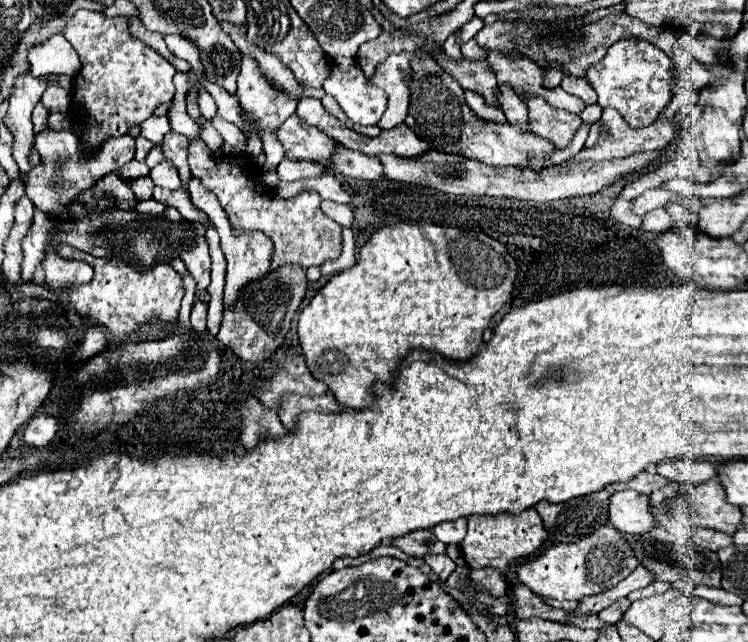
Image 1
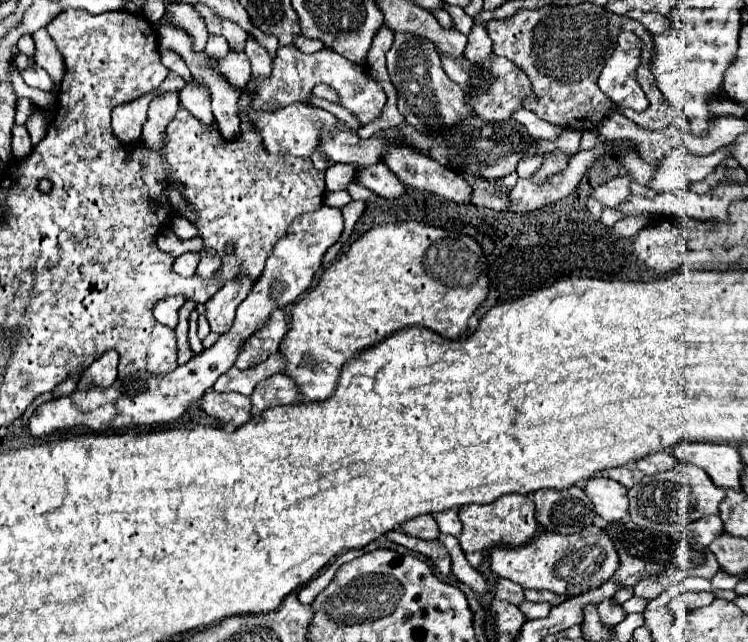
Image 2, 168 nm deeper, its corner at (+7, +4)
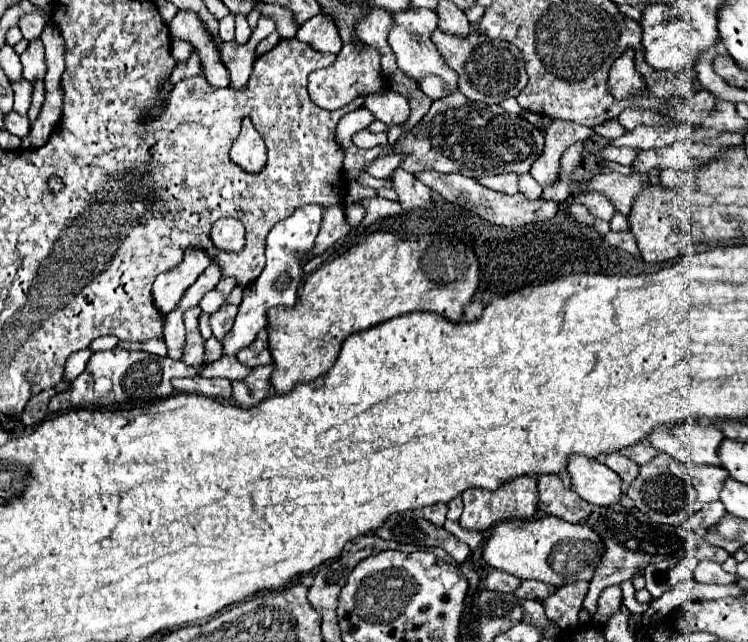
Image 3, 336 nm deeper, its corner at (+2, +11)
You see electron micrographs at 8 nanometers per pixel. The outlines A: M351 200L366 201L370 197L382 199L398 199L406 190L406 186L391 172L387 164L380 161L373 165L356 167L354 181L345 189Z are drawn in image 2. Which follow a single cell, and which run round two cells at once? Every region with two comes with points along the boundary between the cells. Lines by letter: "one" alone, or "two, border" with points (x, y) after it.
A: two, border (354, 180), (365, 187), (377, 195)

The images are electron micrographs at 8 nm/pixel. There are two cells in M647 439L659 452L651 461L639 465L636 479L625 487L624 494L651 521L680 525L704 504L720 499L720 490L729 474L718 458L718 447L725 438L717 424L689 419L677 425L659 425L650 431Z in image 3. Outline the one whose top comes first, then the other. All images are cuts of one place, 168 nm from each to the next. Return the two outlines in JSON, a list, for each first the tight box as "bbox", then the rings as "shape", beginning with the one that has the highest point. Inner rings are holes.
[{"bbox":[647,419,725,466],"shape":[[[689,419],[677,425],[659,425],[650,431],[647,439],[656,451],[666,453],[679,463],[721,466],[718,458],[718,447],[725,438],[720,429],[717,428],[717,424],[712,424],[712,422]]]},{"bbox":[624,452,729,526],"shape":[[[658,452],[651,461],[639,465],[636,479],[625,487],[624,494],[654,523],[675,526],[687,521],[687,518],[702,509],[704,504],[718,501],[726,477],[729,477],[729,474],[722,466],[683,464],[664,452]]]}]

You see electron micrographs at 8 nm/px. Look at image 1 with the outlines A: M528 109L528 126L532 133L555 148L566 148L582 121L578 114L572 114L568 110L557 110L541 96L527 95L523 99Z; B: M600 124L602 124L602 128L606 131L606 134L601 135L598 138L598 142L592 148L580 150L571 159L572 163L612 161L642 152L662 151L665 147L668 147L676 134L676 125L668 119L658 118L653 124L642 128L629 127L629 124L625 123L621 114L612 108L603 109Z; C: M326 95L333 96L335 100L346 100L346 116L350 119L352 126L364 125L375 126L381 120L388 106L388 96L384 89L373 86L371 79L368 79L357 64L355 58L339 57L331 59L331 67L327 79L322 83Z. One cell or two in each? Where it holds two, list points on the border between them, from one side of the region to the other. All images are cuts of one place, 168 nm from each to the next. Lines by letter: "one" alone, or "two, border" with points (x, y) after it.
A: one
B: one
C: one

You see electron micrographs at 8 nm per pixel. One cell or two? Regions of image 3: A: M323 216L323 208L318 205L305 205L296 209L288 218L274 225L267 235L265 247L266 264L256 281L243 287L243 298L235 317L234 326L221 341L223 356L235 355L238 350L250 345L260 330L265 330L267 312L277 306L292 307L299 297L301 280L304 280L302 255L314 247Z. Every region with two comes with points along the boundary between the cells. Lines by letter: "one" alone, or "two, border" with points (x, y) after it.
A: one

